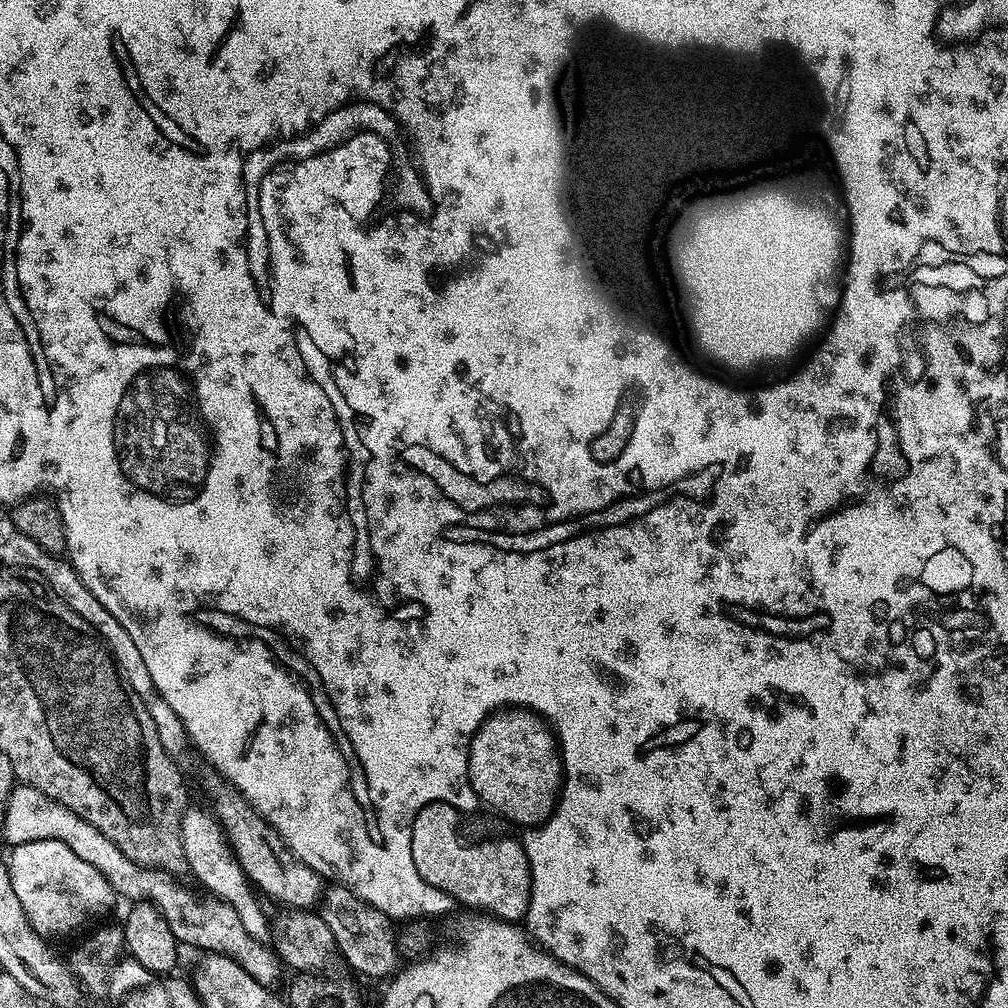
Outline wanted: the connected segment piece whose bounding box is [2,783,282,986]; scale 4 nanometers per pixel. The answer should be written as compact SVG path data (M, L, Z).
M17 783L8 796L8 807L3 809L4 836L9 840L9 845L25 844L26 842L38 842L39 840L57 840L66 842L78 858L90 862L112 883L112 888L117 897L128 899L128 902L147 902L153 904L174 930L174 938L181 945L193 944L201 948L200 952L226 955L234 960L238 966L242 966L255 982L267 986L274 985L276 979L282 973L282 965L279 957L273 952L265 941L255 940L250 934L246 934L246 926L242 926L238 914L234 914L234 906L222 902L217 896L205 894L195 887L187 888L171 872L163 872L161 868L147 868L122 854L102 830L90 826L74 810L66 810L54 798L42 794L29 784Z

